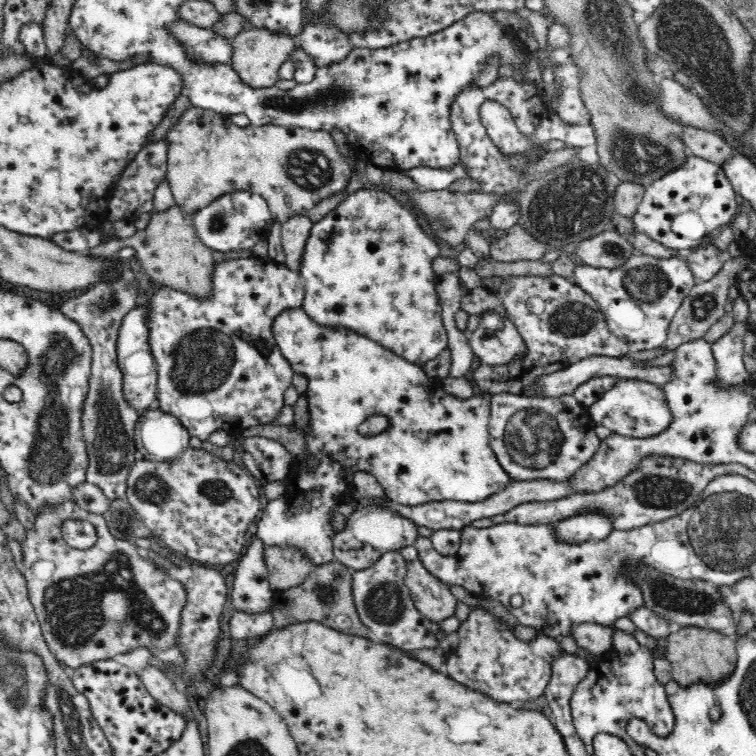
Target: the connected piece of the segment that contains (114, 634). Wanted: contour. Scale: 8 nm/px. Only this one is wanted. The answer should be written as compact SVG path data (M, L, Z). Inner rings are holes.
M66 502L36 514L34 526L36 528L28 532L28 540L22 544L26 560L22 576L28 582L28 598L40 620L44 640L50 652L58 658L58 662L76 670L100 660L112 660L116 654L124 656L138 646L156 646L160 650L176 646L182 608L186 604L186 588L180 586L180 582L162 574L164 570L150 566L148 560L142 560L136 554L138 548L134 544L114 538L104 516L80 508L76 502ZM64 520L90 522L96 528L96 544L88 550L68 548L60 534Z

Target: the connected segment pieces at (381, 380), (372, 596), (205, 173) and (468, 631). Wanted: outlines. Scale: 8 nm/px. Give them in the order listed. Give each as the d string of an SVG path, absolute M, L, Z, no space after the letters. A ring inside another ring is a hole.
M292 308L276 316L272 334L282 356L290 362L292 372L296 376L306 376L308 380L304 396L308 400L310 418L306 428L296 428L304 438L304 450L308 454L306 464L288 474L286 492L278 500L268 502L262 518L258 520L256 538L260 538L264 548L298 550L310 560L314 570L332 564L336 560L334 538L338 536L336 526L332 526L334 510L340 504L352 502L356 472L374 474L382 484L386 498L408 508L432 502L482 502L512 482L490 446L492 392L482 392L472 398L448 394L444 392L442 380L428 376L424 368L394 356L384 350L384 346L352 330L324 328L312 322L302 308ZM368 416L388 416L392 426L384 434L366 438L358 432L358 426Z
M386 552L374 566L352 572L352 592L356 602L356 612L360 620L370 630L370 640L376 644L386 644L394 648L408 650L422 650L422 648L438 648L438 642L444 640L440 626L434 622L424 620L412 600L410 588L406 586L408 562L400 552Z
M188 108L182 118L174 124L174 128L166 134L168 146L168 172L166 180L170 180L170 188L176 204L194 214L198 208L212 204L218 196L232 192L252 192L262 196L272 212L272 220L284 224L292 216L308 216L316 204L322 200L336 196L348 188L352 170L350 164L344 162L332 132L326 130L306 130L306 128L284 128L284 126L236 126L230 116L220 112L210 112L206 108Z
M472 610L470 620L460 626L458 636L460 644L452 654L448 654L444 668L448 678L502 704L512 704L514 700L536 700L540 696L544 698L552 676L552 660L562 654L556 638L538 636L532 642L522 642L510 626L484 610Z

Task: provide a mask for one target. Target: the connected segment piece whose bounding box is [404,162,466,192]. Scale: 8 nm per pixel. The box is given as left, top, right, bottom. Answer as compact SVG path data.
M460 162L454 168L440 170L440 168L412 168L404 170L404 176L408 176L422 192L438 192L438 190L450 190L452 182L458 178L466 178L466 170L460 166Z

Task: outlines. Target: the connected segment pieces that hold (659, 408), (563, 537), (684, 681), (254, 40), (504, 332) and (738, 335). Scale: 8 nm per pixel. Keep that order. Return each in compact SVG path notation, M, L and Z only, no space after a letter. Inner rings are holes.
M622 380L618 382L610 392L604 392L604 396L590 406L590 418L598 426L610 428L618 436L626 438L654 438L666 432L674 420L666 394L662 386L644 382L644 380Z
M592 512L572 516L572 518L560 520L556 524L556 542L564 542L566 546L582 546L582 544L588 544L588 542L602 542L610 534L612 534L610 520L606 516L602 516L602 514L592 514Z
M684 626L680 632L666 638L666 660L672 664L672 678L680 690L692 686L720 686L732 680L738 664L738 646L734 636L724 636L714 630Z
M246 28L236 38L232 38L232 46L234 46L232 66L244 84L252 84L252 88L258 90L276 88L276 82L280 80L280 68L298 52L300 48L298 44L300 44L298 36L276 34L264 28Z
M496 312L482 320L480 328L472 334L468 342L476 358L492 368L508 366L528 356L528 346L524 344L518 328L512 324L510 318L502 320Z
M734 326L734 330L724 336L720 342L712 344L714 346L714 358L716 358L716 370L720 376L720 382L724 386L734 386L734 384L746 384L750 378L750 372L746 370L744 364L744 328L746 326Z

